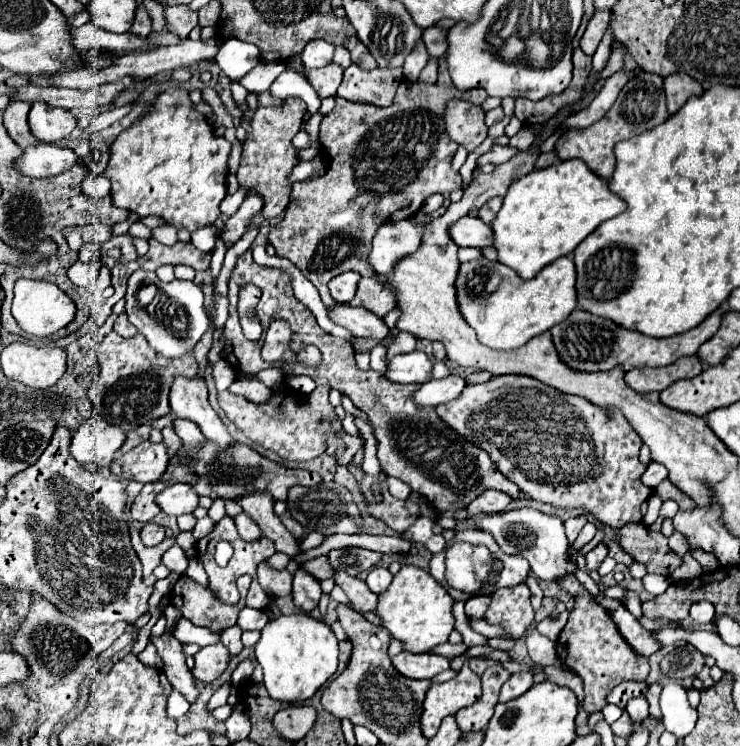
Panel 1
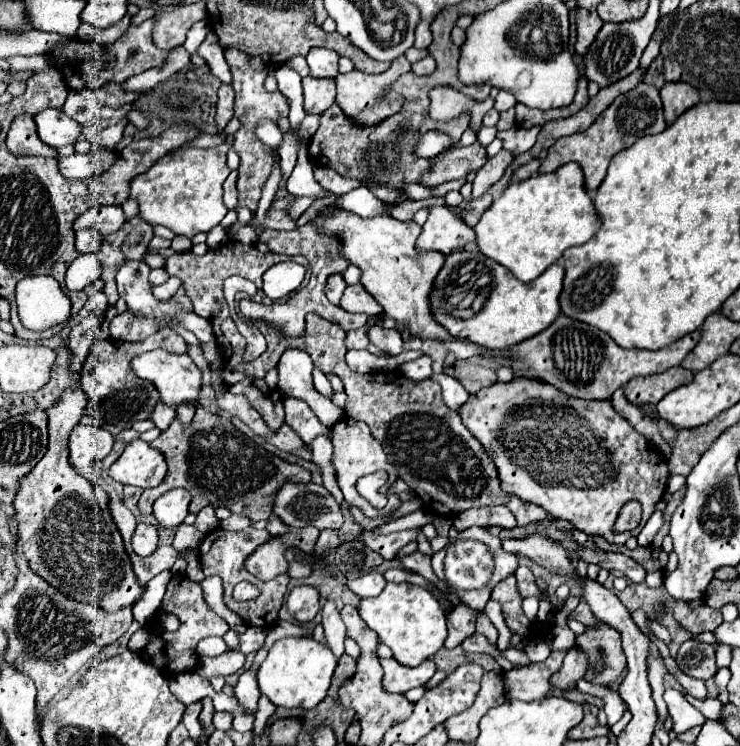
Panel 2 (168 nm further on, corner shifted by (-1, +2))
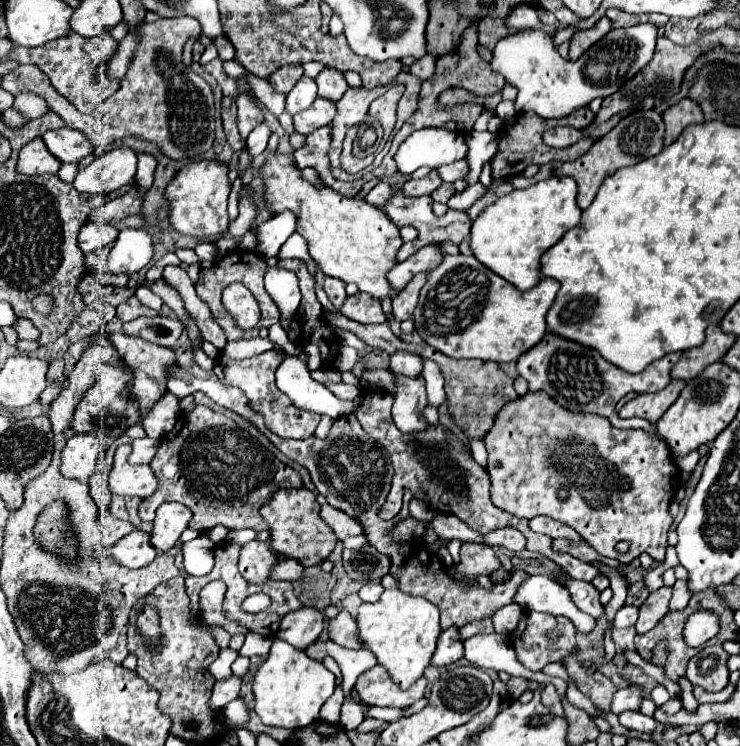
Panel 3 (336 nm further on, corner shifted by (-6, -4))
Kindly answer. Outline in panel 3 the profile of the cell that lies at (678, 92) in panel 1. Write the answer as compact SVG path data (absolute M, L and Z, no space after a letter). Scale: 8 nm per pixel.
M685 97L663 113L663 121L665 121L665 145L669 145L681 135L681 131L687 125L701 123L703 121L703 111L693 99Z

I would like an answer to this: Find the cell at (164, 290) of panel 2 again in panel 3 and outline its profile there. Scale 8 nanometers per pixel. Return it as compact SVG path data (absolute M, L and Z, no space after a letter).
M143 285L135 287L135 297L137 297L143 305L147 305L147 307L151 307L151 309L155 309L155 311L161 311L161 305L163 305L161 297L157 297L155 293L151 293L147 287L143 287Z

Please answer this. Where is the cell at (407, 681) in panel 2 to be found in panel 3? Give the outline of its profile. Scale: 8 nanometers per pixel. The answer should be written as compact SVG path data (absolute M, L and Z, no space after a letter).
M379 665L361 673L355 683L361 701L379 707L409 707L411 703L415 703L425 695L425 687L427 687L427 679L421 677L407 691L403 691L395 681L387 677L387 671L383 671L383 667Z

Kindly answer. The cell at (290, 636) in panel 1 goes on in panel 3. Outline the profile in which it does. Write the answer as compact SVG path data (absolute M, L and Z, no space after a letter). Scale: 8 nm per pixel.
M273 639L269 657L257 669L253 681L255 713L269 727L297 729L319 721L321 705L333 695L335 675L317 659L311 659L305 651L291 647L287 641Z

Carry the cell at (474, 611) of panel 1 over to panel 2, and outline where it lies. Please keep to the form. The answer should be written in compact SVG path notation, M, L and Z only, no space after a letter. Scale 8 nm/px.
M456 605L448 613L448 637L444 641L446 649L458 647L466 637L474 633L478 611L470 609L468 605Z

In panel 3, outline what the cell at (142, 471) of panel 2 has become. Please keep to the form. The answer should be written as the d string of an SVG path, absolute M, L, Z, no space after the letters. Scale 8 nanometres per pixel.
M119 445L115 451L115 463L109 473L109 489L123 497L149 497L157 489L155 473L151 465L131 465L127 457L131 455L131 445Z

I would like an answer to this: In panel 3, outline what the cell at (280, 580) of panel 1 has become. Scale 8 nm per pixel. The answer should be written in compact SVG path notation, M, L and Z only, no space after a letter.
M255 539L243 545L239 557L239 571L249 583L269 581L269 575L277 565L279 565L279 555L271 551L269 543Z

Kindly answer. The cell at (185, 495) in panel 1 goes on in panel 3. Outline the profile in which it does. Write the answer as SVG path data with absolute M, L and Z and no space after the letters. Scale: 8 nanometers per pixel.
M163 503L157 509L157 517L153 521L151 543L159 551L169 551L187 529L191 521L191 511L181 503Z

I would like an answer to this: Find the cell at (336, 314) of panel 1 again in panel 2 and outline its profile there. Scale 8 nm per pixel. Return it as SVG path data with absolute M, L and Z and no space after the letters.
M374 325L370 327L368 337L370 337L370 343L376 345L386 355L400 355L404 351L404 343L400 339L398 329L384 329L384 327Z

